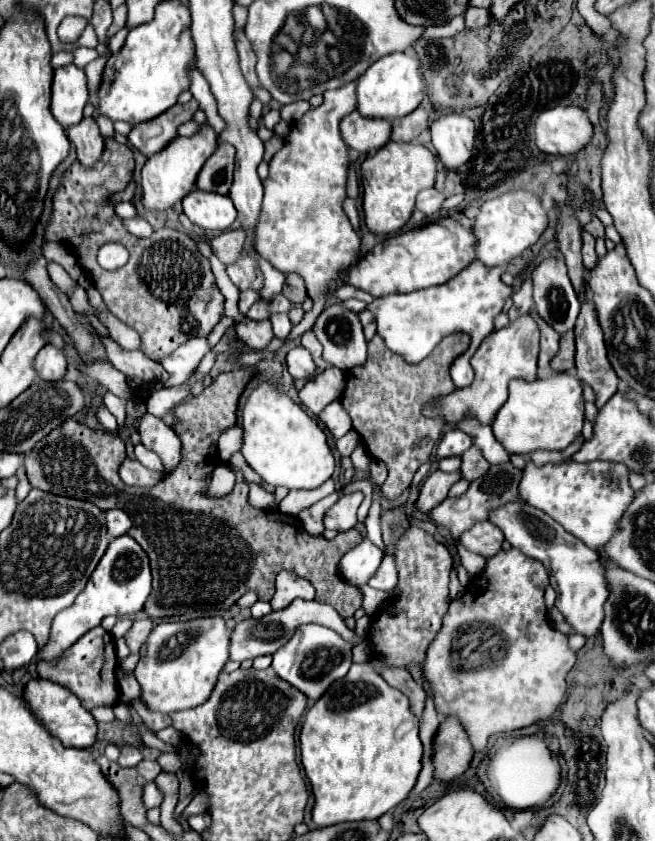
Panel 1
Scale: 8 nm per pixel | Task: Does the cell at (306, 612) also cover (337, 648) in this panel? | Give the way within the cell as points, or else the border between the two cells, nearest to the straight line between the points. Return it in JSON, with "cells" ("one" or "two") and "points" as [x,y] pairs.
{"cells":"two","points":[[272,655],[283,644],[289,643],[298,627],[310,623],[322,624],[334,630],[338,635],[341,635],[345,640],[350,641],[354,645]]}

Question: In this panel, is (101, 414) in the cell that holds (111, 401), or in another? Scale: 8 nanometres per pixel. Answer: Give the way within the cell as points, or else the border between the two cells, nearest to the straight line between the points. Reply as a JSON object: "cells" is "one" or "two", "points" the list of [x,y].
{"cells":"two","points":[[105,405],[106,408],[108,408],[108,410],[116,417],[118,424],[118,432]]}

